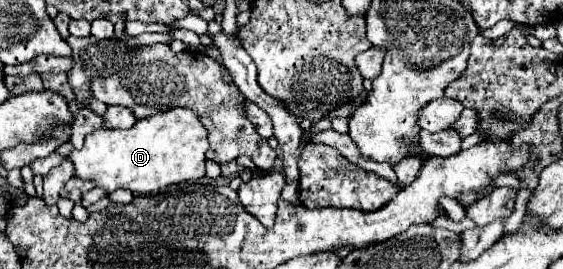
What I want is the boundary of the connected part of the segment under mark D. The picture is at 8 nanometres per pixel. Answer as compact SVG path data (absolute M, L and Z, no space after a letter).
M175 108L151 118L137 120L129 130L101 128L85 138L81 150L73 150L69 160L75 166L75 176L93 182L109 194L127 188L131 192L149 194L169 184L189 182L205 176L205 152L209 148L207 130L189 108Z

